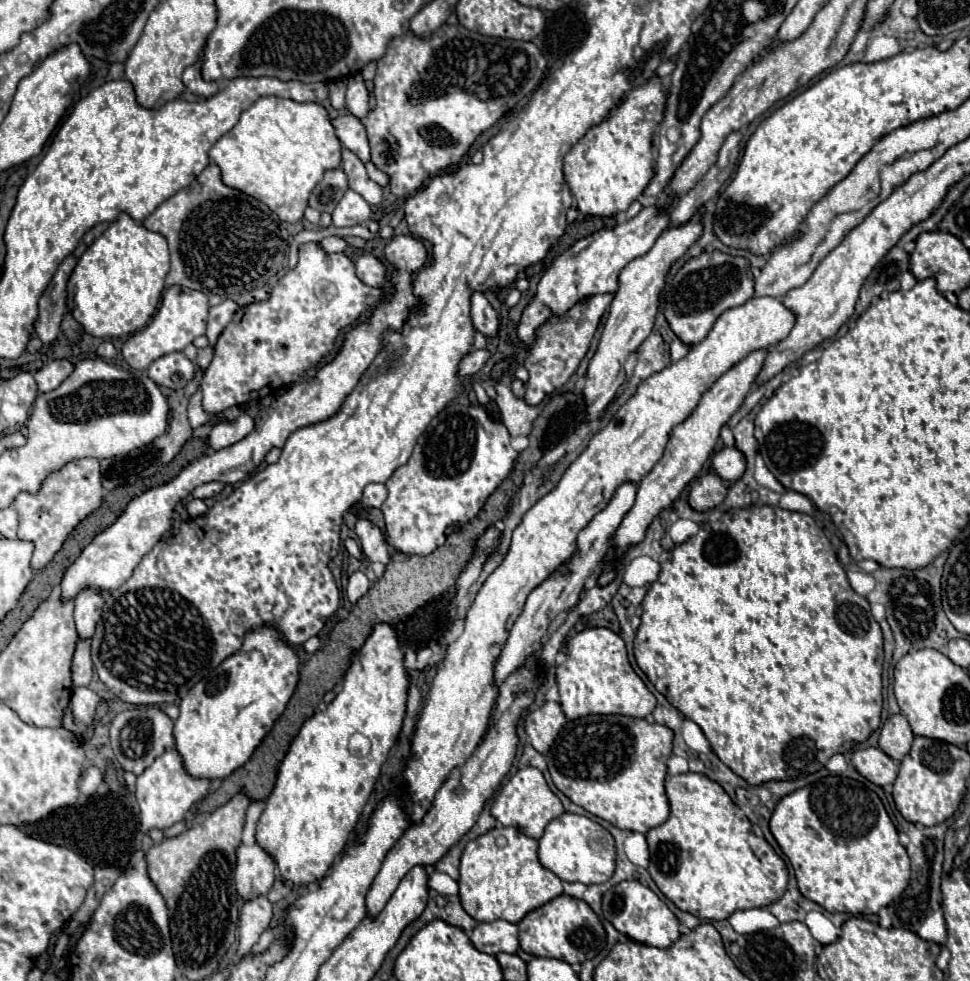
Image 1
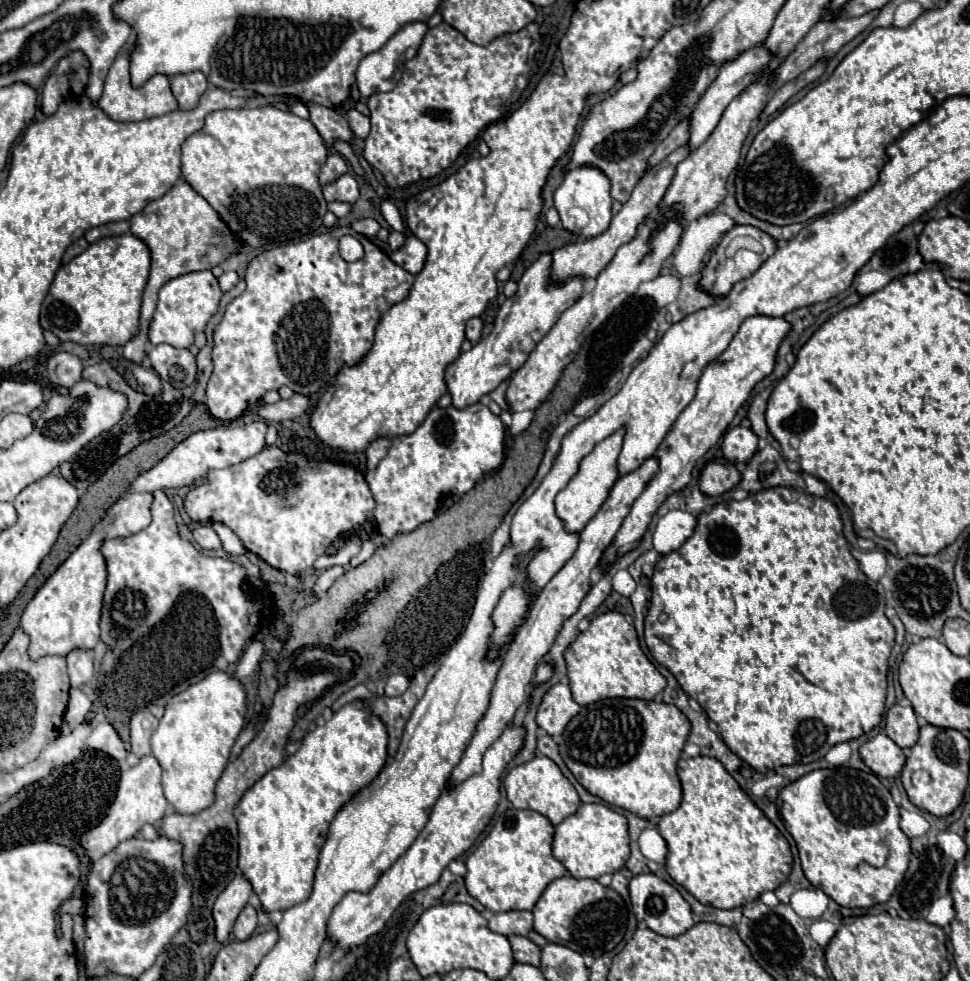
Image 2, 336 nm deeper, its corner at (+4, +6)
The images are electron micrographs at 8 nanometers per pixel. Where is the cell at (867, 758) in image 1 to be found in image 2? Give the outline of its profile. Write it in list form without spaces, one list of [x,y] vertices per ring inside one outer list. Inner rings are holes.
[[[879,733],[865,741],[859,747],[859,755],[875,775],[887,779],[895,777],[905,765],[903,751],[885,733]]]

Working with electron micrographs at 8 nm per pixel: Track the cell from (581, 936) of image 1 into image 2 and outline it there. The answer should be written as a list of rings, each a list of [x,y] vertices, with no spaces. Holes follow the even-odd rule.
[[[571,875],[559,877],[547,885],[533,907],[533,929],[551,943],[569,945],[581,955],[601,957],[613,951],[627,931],[627,905],[619,893],[599,885],[595,879],[575,879]]]

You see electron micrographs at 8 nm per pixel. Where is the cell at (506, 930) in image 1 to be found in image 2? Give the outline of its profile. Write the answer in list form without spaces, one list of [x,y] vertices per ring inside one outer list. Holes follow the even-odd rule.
[[[505,911],[505,913],[495,913],[489,921],[487,927],[493,933],[499,935],[527,935],[533,929],[533,915],[531,911]]]

